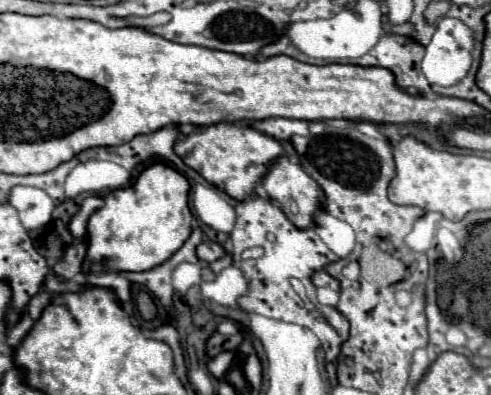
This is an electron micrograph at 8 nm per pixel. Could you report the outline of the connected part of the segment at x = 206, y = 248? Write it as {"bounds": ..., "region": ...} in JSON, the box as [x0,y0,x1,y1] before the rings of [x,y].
{"bounds":[197,242,225,262],"region":[[[203,242],[203,244],[197,246],[197,256],[199,256],[199,260],[215,262],[221,256],[225,256],[225,248],[221,244],[217,244],[217,242]]]}

